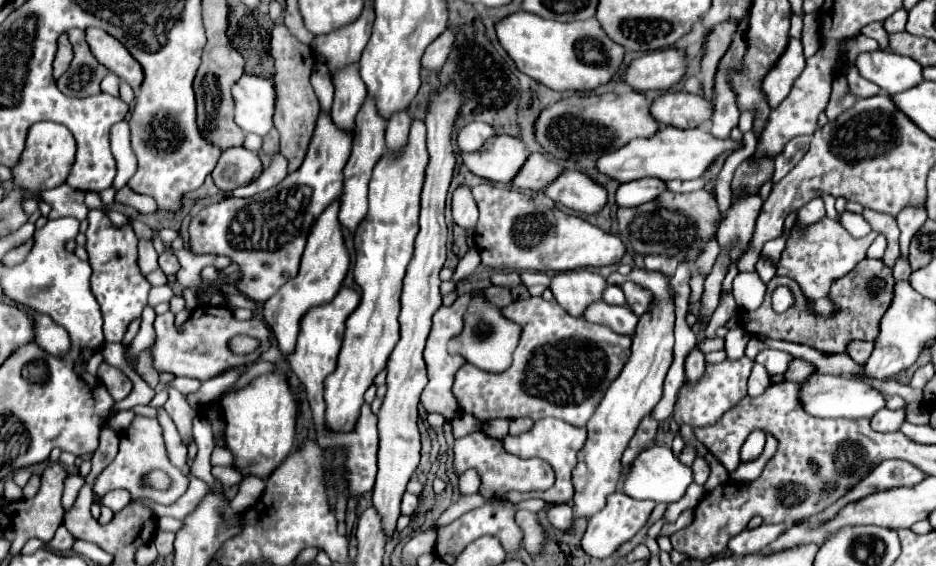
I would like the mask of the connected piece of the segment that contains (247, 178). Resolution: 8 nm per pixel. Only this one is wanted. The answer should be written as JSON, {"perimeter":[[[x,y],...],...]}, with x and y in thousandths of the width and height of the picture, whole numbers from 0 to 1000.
{"perimeter":[[[247,260],[236,270],[234,288],[228,302],[228,320],[236,337],[249,337],[266,327],[281,302],[279,281],[272,267],[262,260]]]}

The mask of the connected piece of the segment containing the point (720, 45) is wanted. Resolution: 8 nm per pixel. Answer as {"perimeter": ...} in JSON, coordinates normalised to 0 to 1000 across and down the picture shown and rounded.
{"perimeter":[[[770,41],[766,44],[753,76],[753,101],[749,108],[749,129],[751,129],[751,168],[755,168],[755,175],[762,171],[762,147],[764,147],[764,129],[768,118],[770,101],[775,97],[775,90],[781,80],[781,65],[785,58],[787,44],[785,41]]]}

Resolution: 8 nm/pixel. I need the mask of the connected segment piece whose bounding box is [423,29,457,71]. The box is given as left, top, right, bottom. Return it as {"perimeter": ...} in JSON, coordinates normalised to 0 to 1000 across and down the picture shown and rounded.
{"perimeter":[[[478,51],[456,83],[456,90],[452,97],[452,118],[454,122],[463,125],[463,122],[471,122],[473,118],[473,111],[478,108],[480,94],[482,94],[482,87],[486,80],[486,62],[488,62],[486,51]]]}

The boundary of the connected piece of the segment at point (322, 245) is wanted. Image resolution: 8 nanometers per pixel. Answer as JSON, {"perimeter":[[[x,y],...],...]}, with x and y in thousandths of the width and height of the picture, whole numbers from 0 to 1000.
{"perimeter":[[[364,348],[358,352],[334,394],[332,412],[328,419],[328,436],[322,458],[322,475],[319,486],[315,493],[311,493],[311,500],[304,500],[292,525],[287,525],[281,535],[281,560],[285,567],[285,574],[290,578],[298,617],[302,627],[309,627],[315,617],[315,602],[317,602],[317,585],[319,585],[319,564],[326,557],[326,549],[330,542],[343,539],[354,532],[369,486],[373,475],[373,443],[369,436],[366,426],[366,408],[364,408],[364,394],[360,387],[362,376],[362,362],[364,362]]]}

